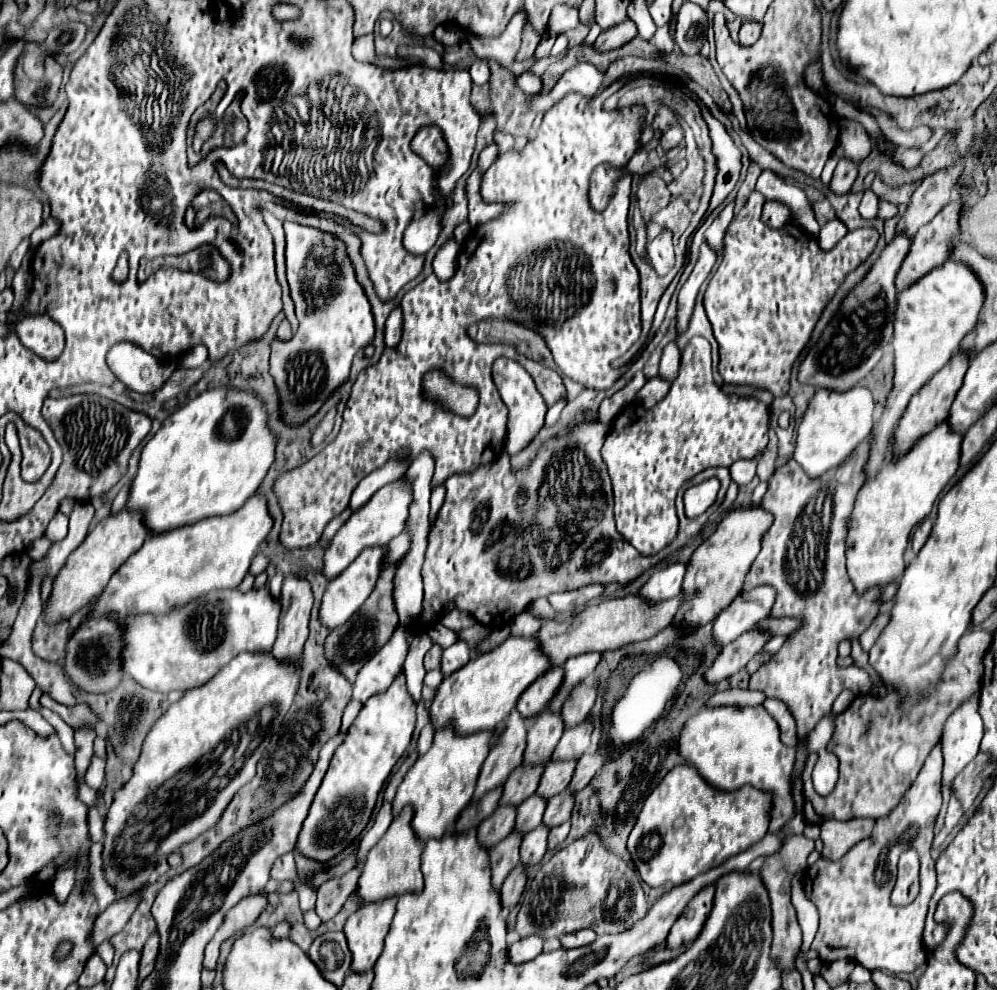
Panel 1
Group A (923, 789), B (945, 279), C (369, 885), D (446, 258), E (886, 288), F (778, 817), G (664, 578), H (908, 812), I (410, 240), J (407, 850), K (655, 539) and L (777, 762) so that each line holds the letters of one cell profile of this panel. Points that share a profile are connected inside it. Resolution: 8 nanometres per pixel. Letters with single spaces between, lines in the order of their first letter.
A H
B
C J
D
E
F L
G
I
K

